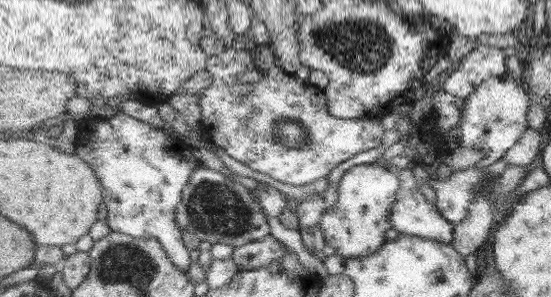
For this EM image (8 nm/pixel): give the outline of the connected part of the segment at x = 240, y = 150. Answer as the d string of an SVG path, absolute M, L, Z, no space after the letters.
M234 46L219 55L209 57L207 69L211 72L211 75L213 75L214 80L213 83L211 83L211 85L202 93L202 96L197 102L201 111L200 123L201 129L203 130L202 140L211 141L216 146L222 147L229 156L242 162L250 169L258 171L259 173L265 173L265 175L269 175L277 181L285 183L285 185L295 185L295 187L309 185L309 183L315 183L318 179L327 178L333 169L335 169L340 163L351 159L351 157L355 157L358 153L363 153L363 151L382 145L381 141L383 141L385 129L383 128L383 125L381 125L379 116L365 119L341 119L340 117L335 117L328 112L325 89L320 88L319 86L312 85L309 87L309 85L301 85L301 81L299 81L299 83L297 83L297 95L295 95L295 91L293 91L293 83L291 83L291 87L287 87L287 89L275 91L275 89L273 89L273 87L271 87L271 85L265 80L248 84L240 82L238 77L240 77L245 71L251 71L253 67L257 67L256 61L257 59L255 59L255 53L253 53L253 51L249 51L247 48L242 50L234 49Z

